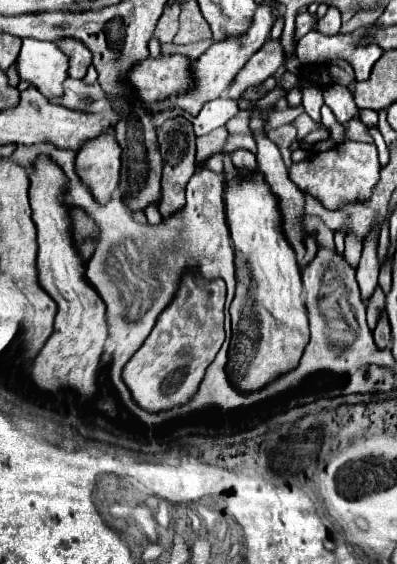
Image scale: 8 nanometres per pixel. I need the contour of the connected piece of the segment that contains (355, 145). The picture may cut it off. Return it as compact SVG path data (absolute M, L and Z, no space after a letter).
M347 140L327 152L317 152L315 156L311 154L303 162L293 162L289 166L289 178L301 192L317 198L327 210L341 210L347 204L363 204L371 198L379 182L379 170L381 164L377 160L375 144Z

